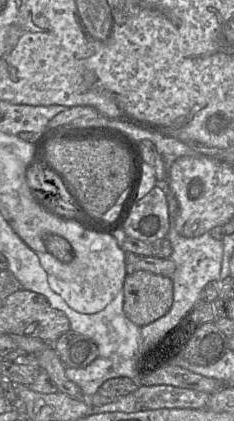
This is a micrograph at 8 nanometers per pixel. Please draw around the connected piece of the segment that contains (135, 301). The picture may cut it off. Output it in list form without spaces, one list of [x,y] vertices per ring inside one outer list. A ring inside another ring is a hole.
[[[148,271],[128,273],[123,292],[124,313],[139,327],[165,316],[173,304],[172,279]]]

